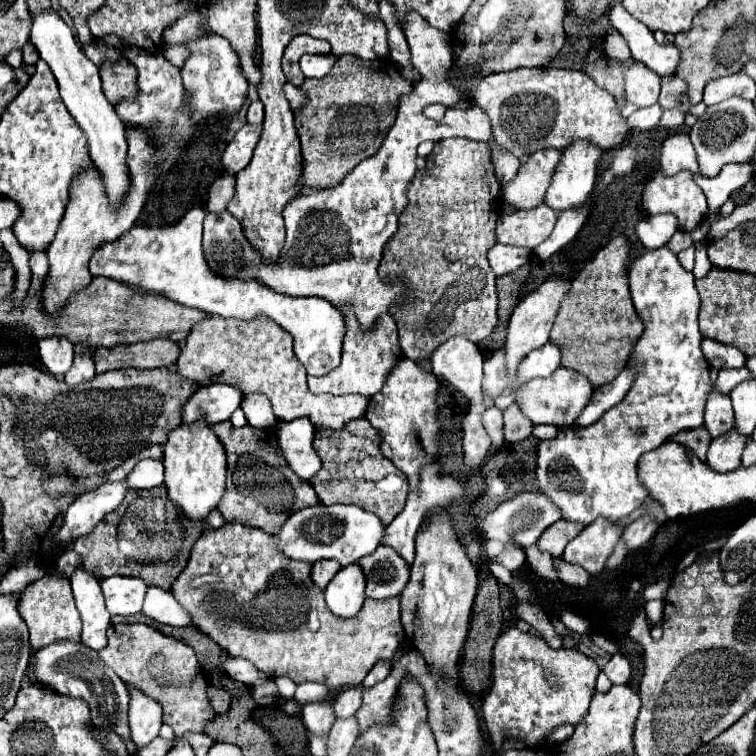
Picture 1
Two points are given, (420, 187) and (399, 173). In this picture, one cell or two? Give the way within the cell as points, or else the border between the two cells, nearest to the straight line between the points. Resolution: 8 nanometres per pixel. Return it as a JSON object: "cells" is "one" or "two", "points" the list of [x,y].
{"cells":"two","points":[[383,258],[386,244],[389,242],[389,239],[396,235],[399,217],[407,204],[406,192],[408,192],[409,185],[418,171]]}

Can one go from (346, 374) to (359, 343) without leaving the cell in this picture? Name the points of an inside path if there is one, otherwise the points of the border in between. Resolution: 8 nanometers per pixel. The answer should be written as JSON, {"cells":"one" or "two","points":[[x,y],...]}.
{"cells":"one","points":[[359,377]]}

